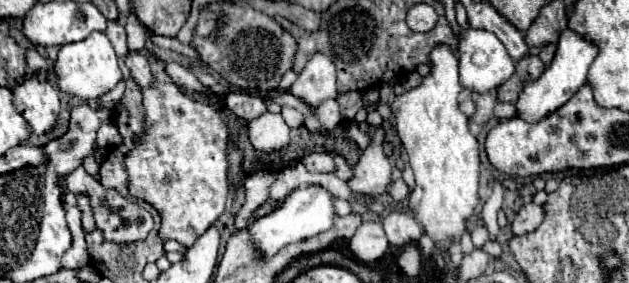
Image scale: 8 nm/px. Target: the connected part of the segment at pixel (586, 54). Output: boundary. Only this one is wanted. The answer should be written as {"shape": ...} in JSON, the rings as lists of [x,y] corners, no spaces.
{"shape":[[[564,30],[560,34],[552,64],[544,70],[544,74],[540,78],[524,84],[524,88],[518,96],[518,102],[514,104],[516,118],[522,118],[524,122],[540,122],[542,118],[548,118],[554,110],[560,110],[576,94],[576,90],[586,82],[588,68],[594,62],[596,54],[598,54],[598,48],[592,42],[584,40],[582,36],[578,36],[572,30]]]}

